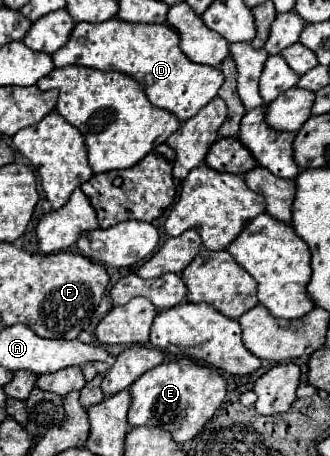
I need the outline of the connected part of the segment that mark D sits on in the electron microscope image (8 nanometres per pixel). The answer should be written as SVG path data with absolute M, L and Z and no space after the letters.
M112 17L104 23L76 23L74 31L64 47L52 55L54 67L64 65L82 65L92 69L114 69L130 75L140 83L148 101L164 111L176 115L182 123L196 115L208 101L218 95L218 89L224 83L220 69L210 65L192 63L178 45L178 33L164 25L142 25L128 23L118 17Z

